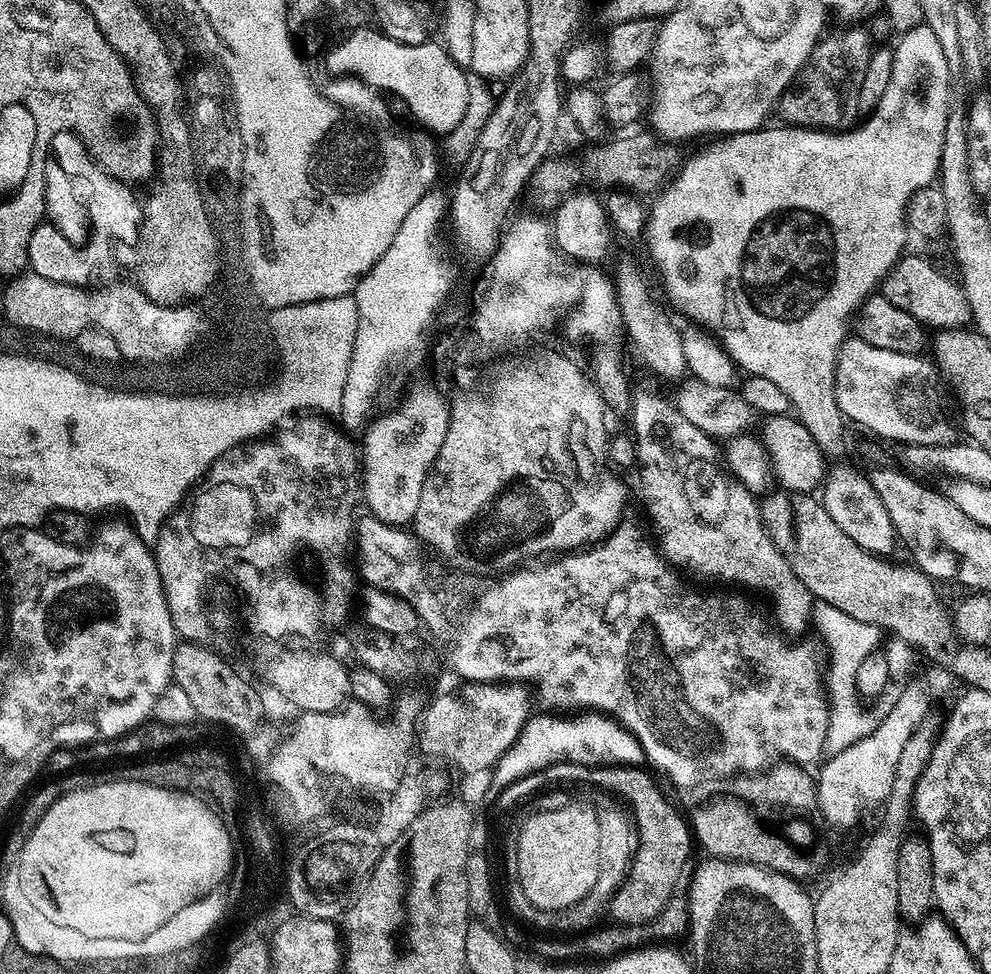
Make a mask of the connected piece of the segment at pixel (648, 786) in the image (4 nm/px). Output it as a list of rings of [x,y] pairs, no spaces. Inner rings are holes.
[[[573,764],[572,780],[576,784],[589,784],[604,792],[613,792],[617,801],[626,805],[627,811],[636,825],[638,842],[636,856],[628,868],[628,875],[613,894],[610,916],[620,926],[647,926],[667,907],[672,896],[677,895],[688,855],[694,848],[694,837],[687,819],[676,813],[676,808],[664,797],[662,789],[656,785],[657,777],[651,771],[643,772],[640,766],[593,766]],[[625,800],[625,801],[624,801]],[[628,803],[628,804],[627,804]]]

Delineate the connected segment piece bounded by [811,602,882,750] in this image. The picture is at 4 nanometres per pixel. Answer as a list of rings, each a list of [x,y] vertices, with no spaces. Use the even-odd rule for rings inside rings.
[[[813,603],[811,619],[820,627],[820,632],[828,642],[828,660],[826,664],[826,691],[830,701],[828,709],[828,744],[839,750],[850,746],[870,735],[874,727],[874,718],[860,710],[861,701],[856,690],[856,675],[862,658],[881,647],[882,629],[870,622],[858,622],[850,614],[842,614],[835,606]],[[857,700],[857,701],[856,701]]]

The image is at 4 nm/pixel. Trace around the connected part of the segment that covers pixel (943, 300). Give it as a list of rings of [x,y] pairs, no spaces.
[[[905,254],[885,276],[884,283],[880,285],[878,292],[886,298],[886,302],[898,306],[898,310],[906,310],[906,314],[918,318],[918,322],[929,329],[967,329],[973,323],[970,302],[967,301],[961,281],[955,275],[953,276],[947,276],[934,261],[927,260],[924,256]]]

